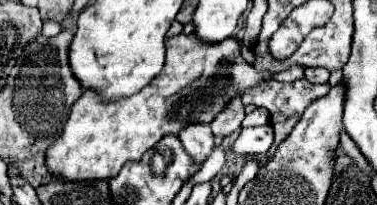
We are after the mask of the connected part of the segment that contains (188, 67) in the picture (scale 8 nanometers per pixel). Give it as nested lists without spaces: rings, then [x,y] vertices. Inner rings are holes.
[[[195,33],[177,35],[167,39],[167,63],[145,89],[121,101],[101,101],[91,89],[73,103],[69,121],[61,137],[47,149],[47,169],[67,181],[85,179],[111,179],[127,161],[139,161],[147,149],[157,145],[165,135],[179,135],[185,125],[211,123],[225,101],[233,93],[245,93],[253,85],[269,79],[265,71],[257,71],[251,63],[243,61],[241,45],[235,37],[221,43],[205,43]],[[225,75],[235,79],[235,85],[207,87],[213,77]]]

